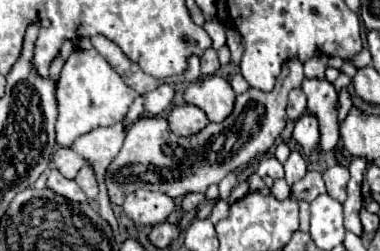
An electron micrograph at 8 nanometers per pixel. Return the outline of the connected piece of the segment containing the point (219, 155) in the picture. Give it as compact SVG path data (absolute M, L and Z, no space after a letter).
M298 59L286 61L282 73L276 79L272 93L248 89L236 97L234 111L222 123L208 123L194 137L176 137L168 129L166 119L142 117L128 127L124 145L118 157L106 171L106 185L112 205L122 205L128 193L134 193L138 183L148 185L150 191L168 193L172 199L184 197L186 193L204 193L210 185L220 183L230 171L250 163L256 155L266 153L286 127L286 103L288 93L300 87L304 81L302 63Z

